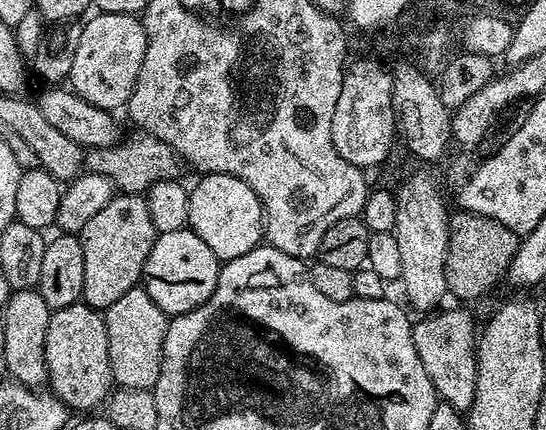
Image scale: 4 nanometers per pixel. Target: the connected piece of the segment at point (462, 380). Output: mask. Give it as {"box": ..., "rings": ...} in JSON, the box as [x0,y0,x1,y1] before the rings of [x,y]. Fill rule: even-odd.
{"box":[411,308,477,411],"rings":[[[444,308],[434,315],[424,316],[427,317],[424,321],[416,320],[412,324],[411,334],[417,355],[421,355],[425,375],[429,375],[435,388],[436,398],[444,405],[466,411],[470,409],[477,391],[477,325],[475,329],[474,319],[463,310],[466,308],[455,308],[459,309]]]}

